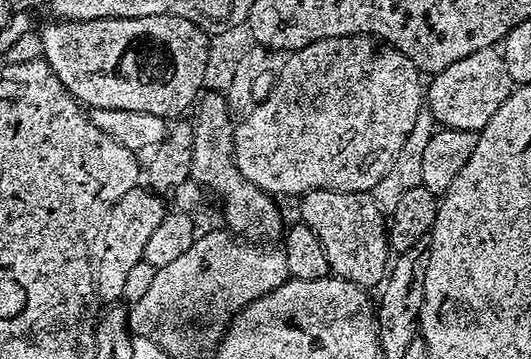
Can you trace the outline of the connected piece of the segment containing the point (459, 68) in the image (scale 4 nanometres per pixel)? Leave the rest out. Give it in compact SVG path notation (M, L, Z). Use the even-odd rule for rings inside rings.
M499 48L474 51L458 63L450 63L442 72L435 74L426 85L426 109L440 120L441 126L476 133L484 129L490 119L506 103L514 88L510 71L506 69L503 52Z

